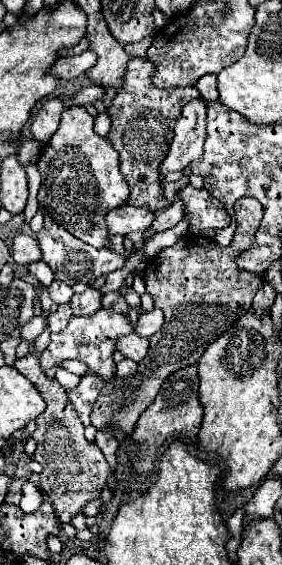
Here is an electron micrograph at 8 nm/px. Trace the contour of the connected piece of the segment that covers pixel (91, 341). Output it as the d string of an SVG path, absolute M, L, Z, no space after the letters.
M98 310L96 314L92 314L88 318L72 316L68 326L62 332L56 332L56 334L50 336L50 340L52 340L50 346L44 350L44 354L40 354L42 370L48 370L48 368L60 364L66 358L74 358L74 360L84 362L88 366L88 372L92 372L96 376L102 376L106 380L112 380L112 378L116 378L116 364L112 360L112 354L116 350L114 348L116 338L120 338L128 332L132 332L130 320L126 316L110 312L110 310Z

